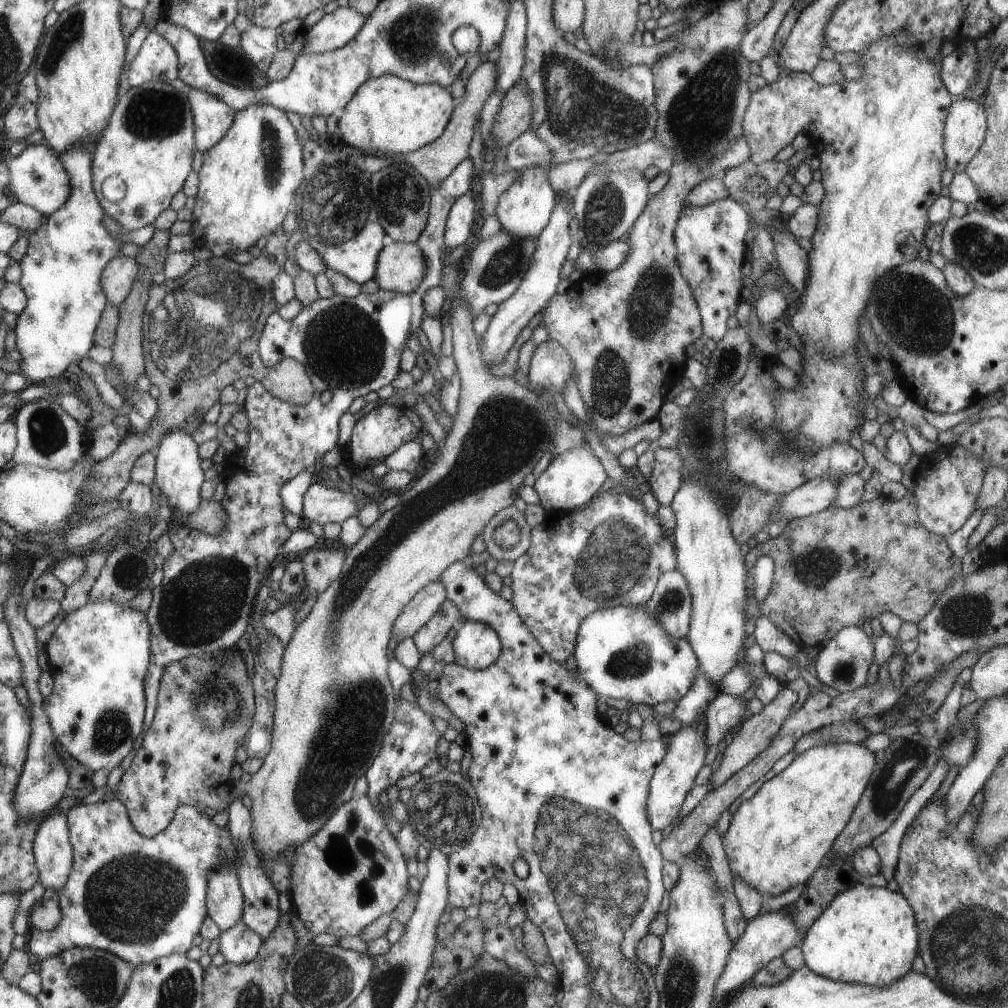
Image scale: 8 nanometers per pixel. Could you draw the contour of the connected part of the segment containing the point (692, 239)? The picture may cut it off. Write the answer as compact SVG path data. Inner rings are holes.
M727 196L706 206L683 207L675 228L679 266L690 282L703 319L703 333L719 341L727 335L726 322L736 314L742 290L742 266L746 258L748 214L740 202Z

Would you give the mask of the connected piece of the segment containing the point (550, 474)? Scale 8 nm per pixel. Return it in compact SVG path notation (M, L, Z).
M578 446L553 457L546 470L537 476L533 488L546 512L573 511L574 508L583 507L592 500L607 477L603 464L593 450L589 446Z

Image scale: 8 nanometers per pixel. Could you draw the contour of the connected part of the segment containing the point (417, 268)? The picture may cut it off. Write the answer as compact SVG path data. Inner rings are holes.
M393 241L380 251L375 280L382 291L404 295L420 286L427 275L427 268L419 244Z

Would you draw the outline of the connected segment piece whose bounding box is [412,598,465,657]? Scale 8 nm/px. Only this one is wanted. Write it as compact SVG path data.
M448 598L444 600L440 608L432 614L432 618L419 628L412 638L420 656L436 648L444 640L444 636L447 636L453 627L458 627L463 620L465 619L462 612L458 610L458 606Z

